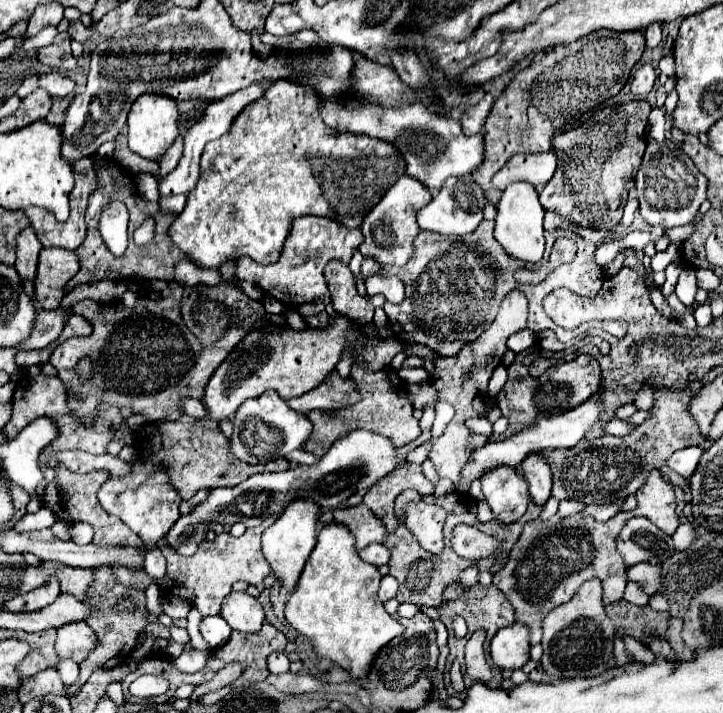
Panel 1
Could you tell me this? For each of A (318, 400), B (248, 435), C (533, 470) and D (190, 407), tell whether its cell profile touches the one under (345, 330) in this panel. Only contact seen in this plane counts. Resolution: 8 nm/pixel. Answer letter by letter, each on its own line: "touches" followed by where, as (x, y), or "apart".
A: touches (311, 389)
B: touches (256, 397)
C: apart
D: touches (205, 407)

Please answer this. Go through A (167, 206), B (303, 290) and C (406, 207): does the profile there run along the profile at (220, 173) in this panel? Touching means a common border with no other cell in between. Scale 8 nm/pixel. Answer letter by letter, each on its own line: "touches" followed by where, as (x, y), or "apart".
A: touches (184, 207)
B: touches (288, 235)
C: touches (380, 199)

